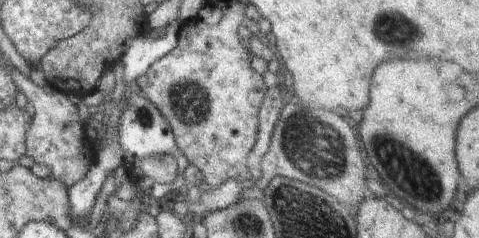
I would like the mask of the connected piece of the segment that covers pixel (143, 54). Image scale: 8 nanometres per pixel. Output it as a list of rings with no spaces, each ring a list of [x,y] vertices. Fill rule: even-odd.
[[[177,17],[174,21],[160,27],[160,35],[154,37],[156,29],[148,25],[144,35],[135,36],[129,42],[128,51],[120,60],[124,63],[125,95],[129,95],[134,87],[134,82],[152,67],[158,59],[170,53],[177,44],[177,35],[183,20]]]

